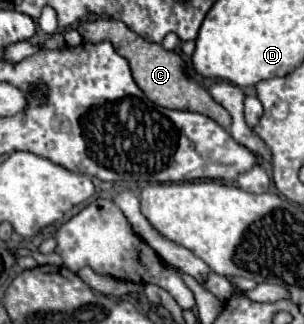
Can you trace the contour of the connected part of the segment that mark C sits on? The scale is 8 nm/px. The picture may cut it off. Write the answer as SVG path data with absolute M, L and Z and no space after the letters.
M96 18L96 20L88 20L88 22L80 22L78 32L88 42L102 42L102 40L112 42L116 52L130 62L132 76L134 76L138 88L154 104L164 106L164 108L174 108L174 110L200 112L204 116L216 120L222 128L228 128L232 124L232 116L228 114L228 110L224 110L218 102L214 102L214 98L208 94L208 90L202 88L196 80L192 80L184 72L186 70L186 62L182 60L180 54L164 50L162 44L154 44L154 42L148 42L148 40L140 38L136 32L132 32L128 26L124 26L124 22L114 20L114 18Z

